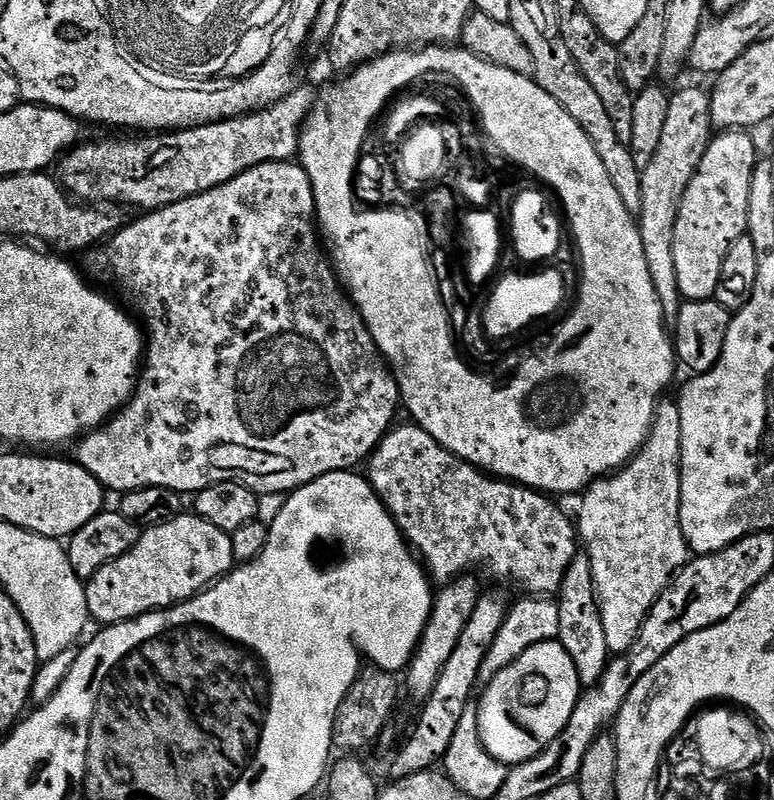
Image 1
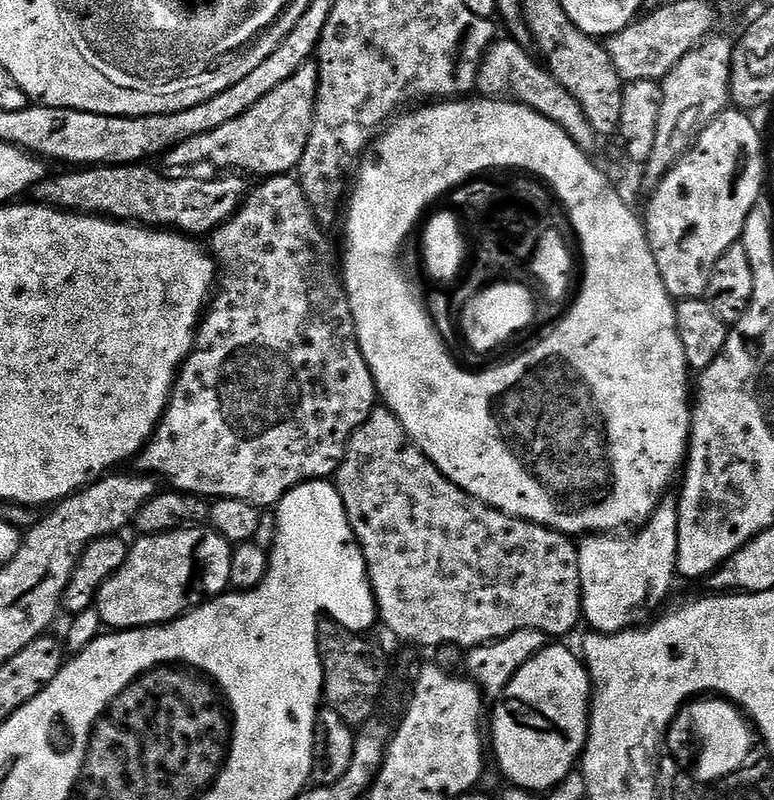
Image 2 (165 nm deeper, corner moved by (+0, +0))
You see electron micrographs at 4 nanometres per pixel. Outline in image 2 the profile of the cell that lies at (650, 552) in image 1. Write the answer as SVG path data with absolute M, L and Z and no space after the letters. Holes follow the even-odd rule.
M661 503L648 523L631 534L588 534L579 541L582 616L593 633L615 634L643 625L678 580L677 505L668 503Z

